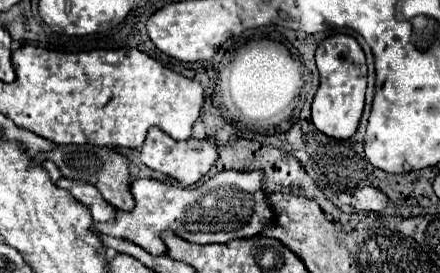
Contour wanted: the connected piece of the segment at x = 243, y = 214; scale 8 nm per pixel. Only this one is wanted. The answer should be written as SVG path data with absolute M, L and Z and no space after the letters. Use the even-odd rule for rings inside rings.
M219 171L199 187L179 187L155 179L137 179L131 183L135 207L131 211L117 209L113 221L93 223L91 231L95 235L111 235L133 241L151 255L165 253L165 243L161 239L163 229L171 229L185 241L201 245L229 243L233 239L255 237L261 233L261 229L273 225L273 211L267 203L261 179L261 171Z

